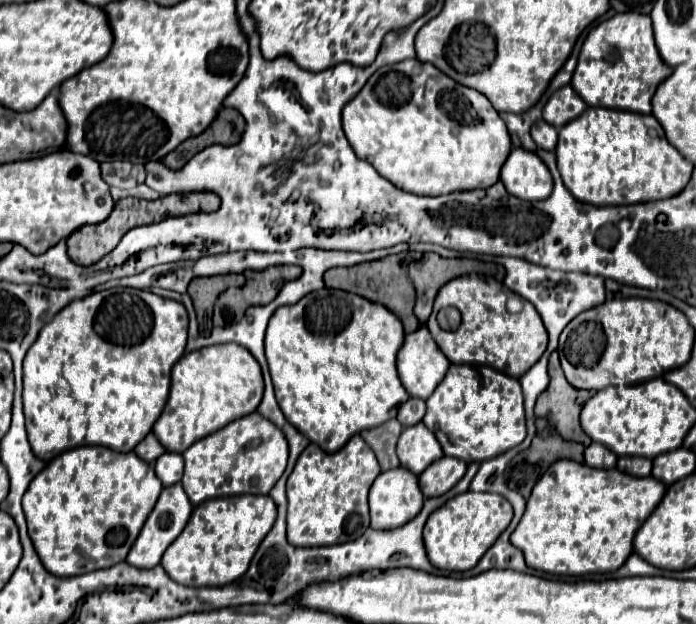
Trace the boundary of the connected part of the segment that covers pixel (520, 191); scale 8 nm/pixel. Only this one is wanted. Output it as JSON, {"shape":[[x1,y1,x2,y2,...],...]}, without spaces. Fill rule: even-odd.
{"shape":[[513,149,501,169,505,189,523,201,543,201,553,191,553,179,545,163,525,149]]}

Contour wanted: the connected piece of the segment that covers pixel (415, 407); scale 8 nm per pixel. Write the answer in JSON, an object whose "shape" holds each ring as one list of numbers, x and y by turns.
{"shape":[[409,399,399,407,397,419,403,427,411,427,415,423,419,423,425,415,425,401,423,399]]}

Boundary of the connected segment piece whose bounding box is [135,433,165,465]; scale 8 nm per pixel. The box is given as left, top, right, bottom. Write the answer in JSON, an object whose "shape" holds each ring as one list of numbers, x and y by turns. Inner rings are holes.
{"shape":[[149,433,137,447,135,447,135,453,143,459,143,461,147,461,147,463,155,463,155,459,159,459,159,455,163,455,165,453,165,447,157,441,157,437,153,435,153,433]]}

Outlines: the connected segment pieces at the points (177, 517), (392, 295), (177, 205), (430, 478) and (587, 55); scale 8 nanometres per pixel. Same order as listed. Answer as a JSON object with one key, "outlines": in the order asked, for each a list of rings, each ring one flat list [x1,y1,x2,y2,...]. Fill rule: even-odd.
{"outlines":[[[175,483,171,487,165,487,163,493,159,495,159,501,157,501,155,509,147,517,147,521,145,521,145,525,143,525,137,541,131,547,131,551,127,555,127,563,129,565,135,565,137,569,153,569,155,565,159,565,165,549,179,537,179,533,187,525,187,521,191,517,191,511,193,511,193,505,187,499,181,483]],[[399,253,399,255,389,255,385,259,379,261,371,261,371,263,361,263,355,267,345,267,345,269,331,269,325,273,325,285,327,287,335,287,335,289,343,289,343,291,355,291,361,293,363,297,367,297,373,303,381,303,385,305,389,311,393,311,395,315,399,315,405,333,417,331,421,327,419,319,413,313,415,307,415,287,409,281,407,275,407,267,409,267,409,253]],[[187,193,187,195,167,195,167,197,159,197,155,201,147,201,147,199,135,199,135,197,123,197,115,203,113,213,97,223,97,225,85,225,79,231,75,231,69,239,67,239,67,255,71,261,89,267,91,263,97,263,99,259,103,259,109,251,113,251,113,247,121,241,121,237,139,225,149,225,149,223,159,223,167,217,181,217,181,215,189,215,189,213,211,213,217,211,221,205,221,199,215,193]],[[441,457,439,461,431,463,419,475,419,485,423,495,431,499,447,493,465,475,465,469,467,469,467,463,451,457]],[[617,13,611,19,593,27,587,35,579,53,571,87,575,87,575,93,591,107,609,107,649,115,655,89,671,73,673,69,669,69,661,61,655,47,651,19,641,13],[613,51,619,53,619,59,611,63,607,61,607,57]]]}

